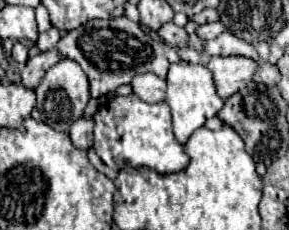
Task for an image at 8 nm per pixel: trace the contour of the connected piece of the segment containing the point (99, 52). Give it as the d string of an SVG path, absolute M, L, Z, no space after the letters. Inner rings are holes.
M125 16L109 20L89 20L87 24L67 32L57 44L61 56L75 60L89 78L91 98L99 98L107 92L117 90L121 84L129 84L135 74L153 72L159 78L167 76L167 70L173 62L179 62L175 48L165 42L149 38L137 22L131 22Z

